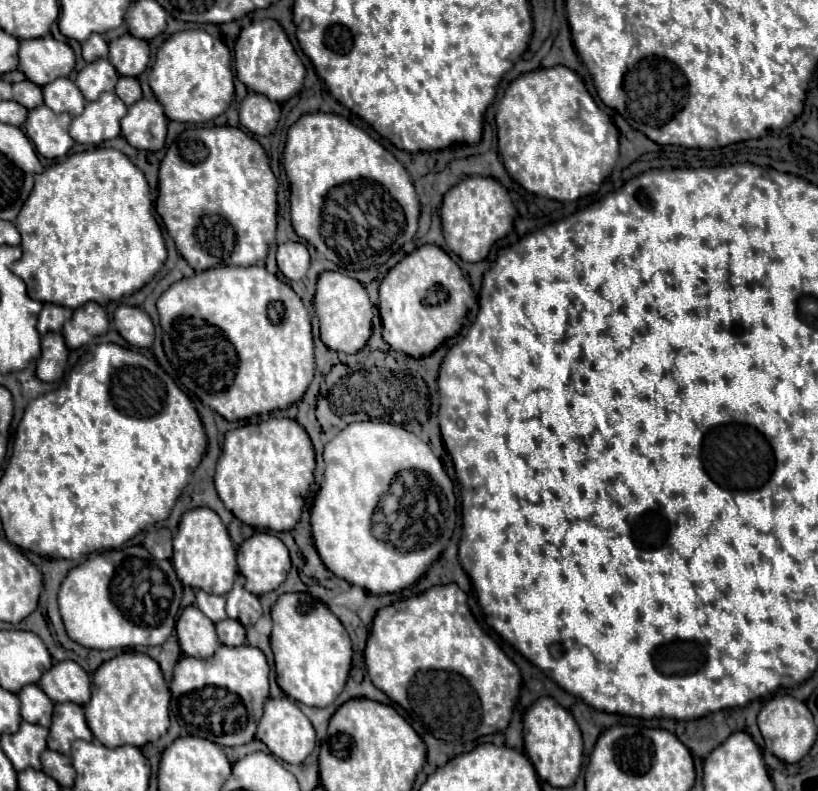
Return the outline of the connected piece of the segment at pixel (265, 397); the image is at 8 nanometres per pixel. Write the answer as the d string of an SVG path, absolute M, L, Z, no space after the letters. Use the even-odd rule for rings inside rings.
M263 264L255 266L215 266L205 272L199 272L191 278L183 278L175 284L171 284L157 300L157 310L161 318L161 328L163 328L163 348L173 364L181 384L191 390L203 404L207 404L211 410L219 412L225 420L243 420L259 414L267 414L273 410L283 410L289 408L293 402L301 400L307 386L311 384L315 372L314 343L311 338L311 320L307 314L307 308L303 306L301 298L293 292L293 288L287 282L281 282L275 274L269 274Z

